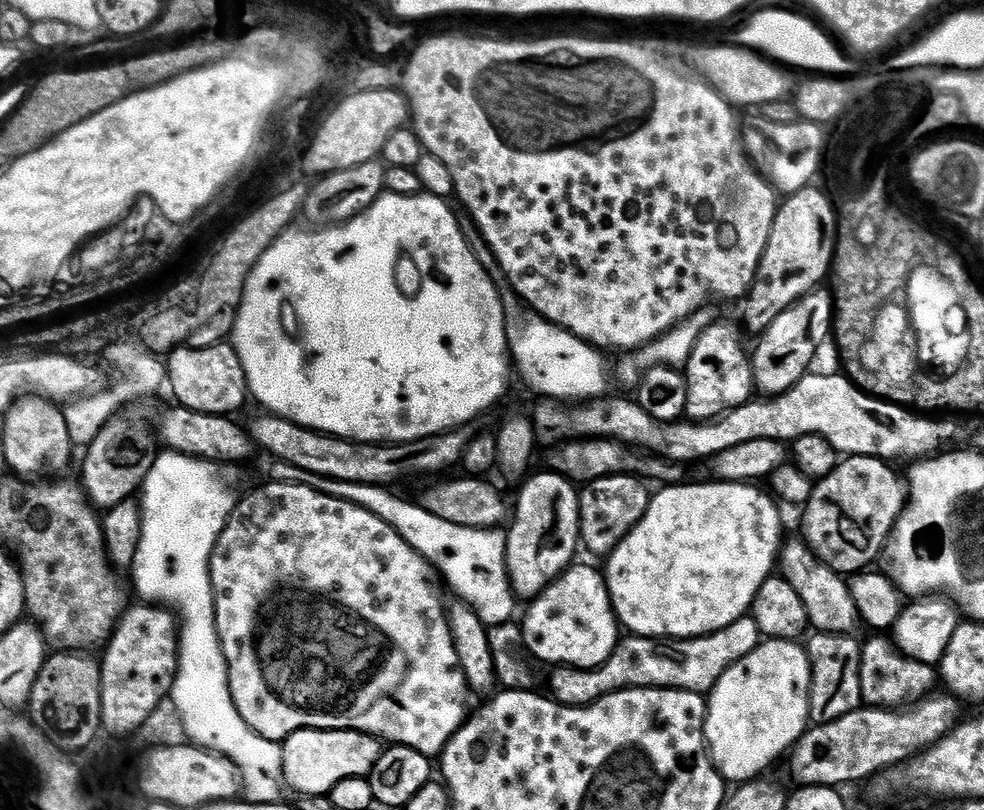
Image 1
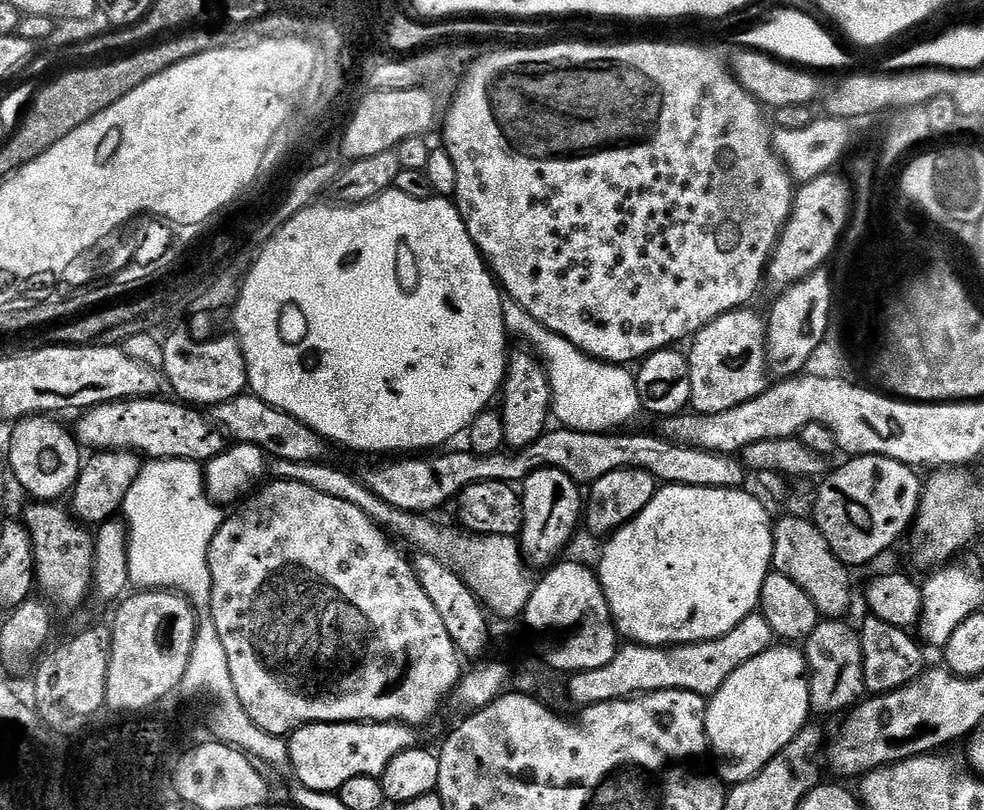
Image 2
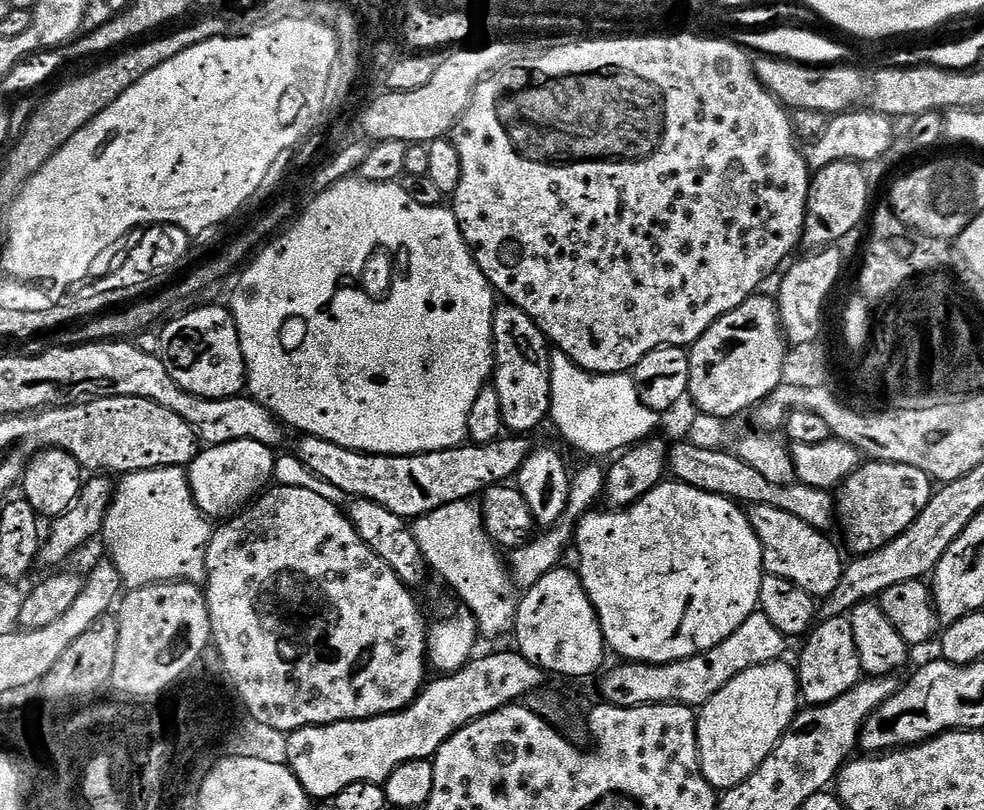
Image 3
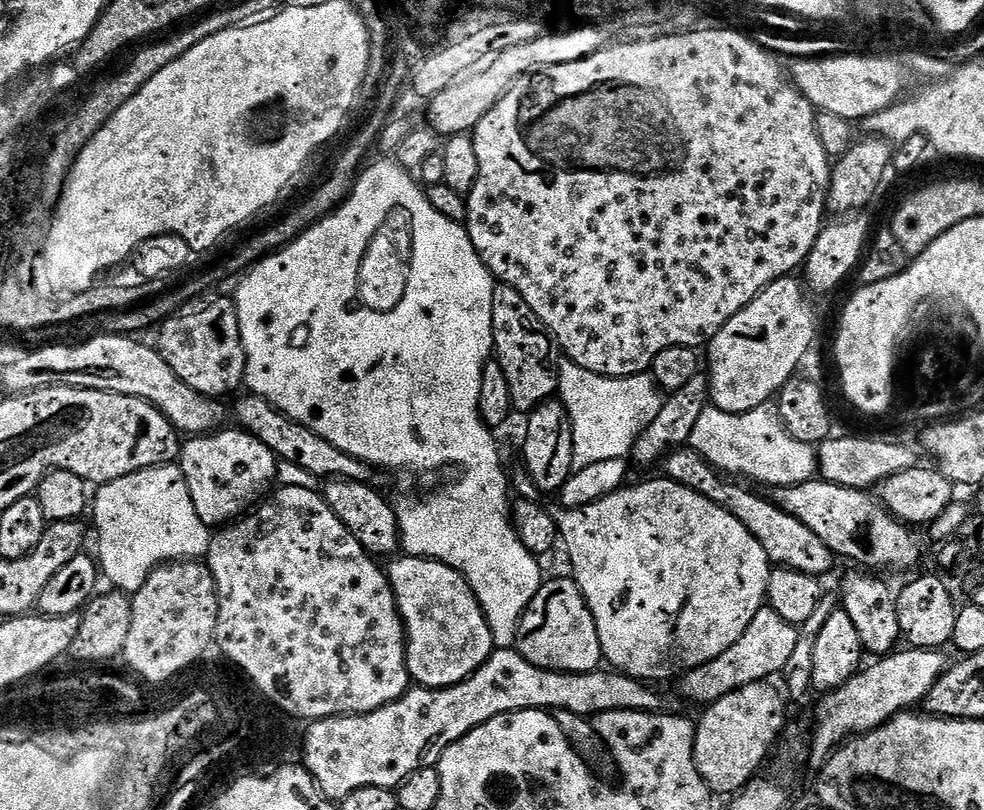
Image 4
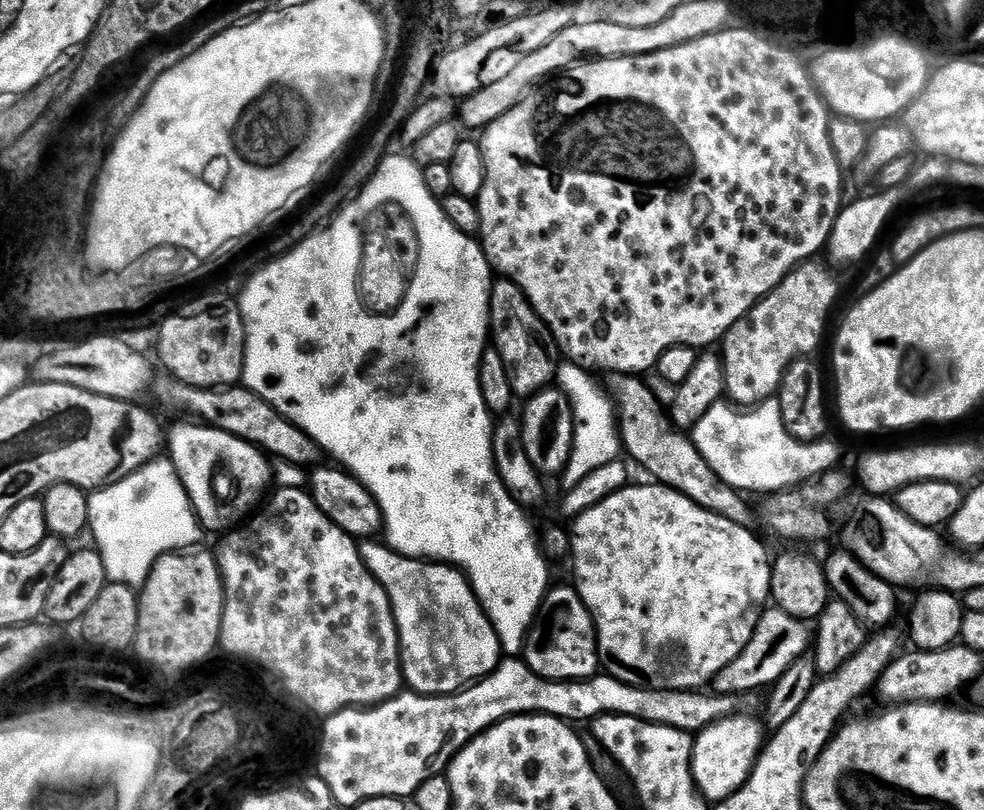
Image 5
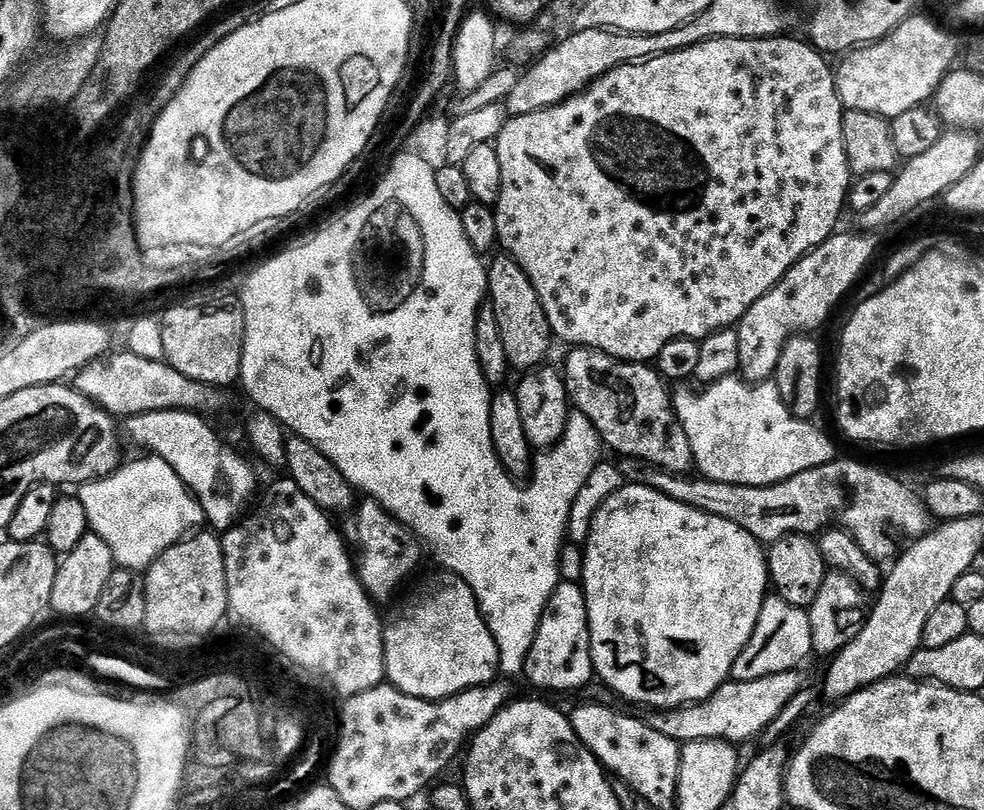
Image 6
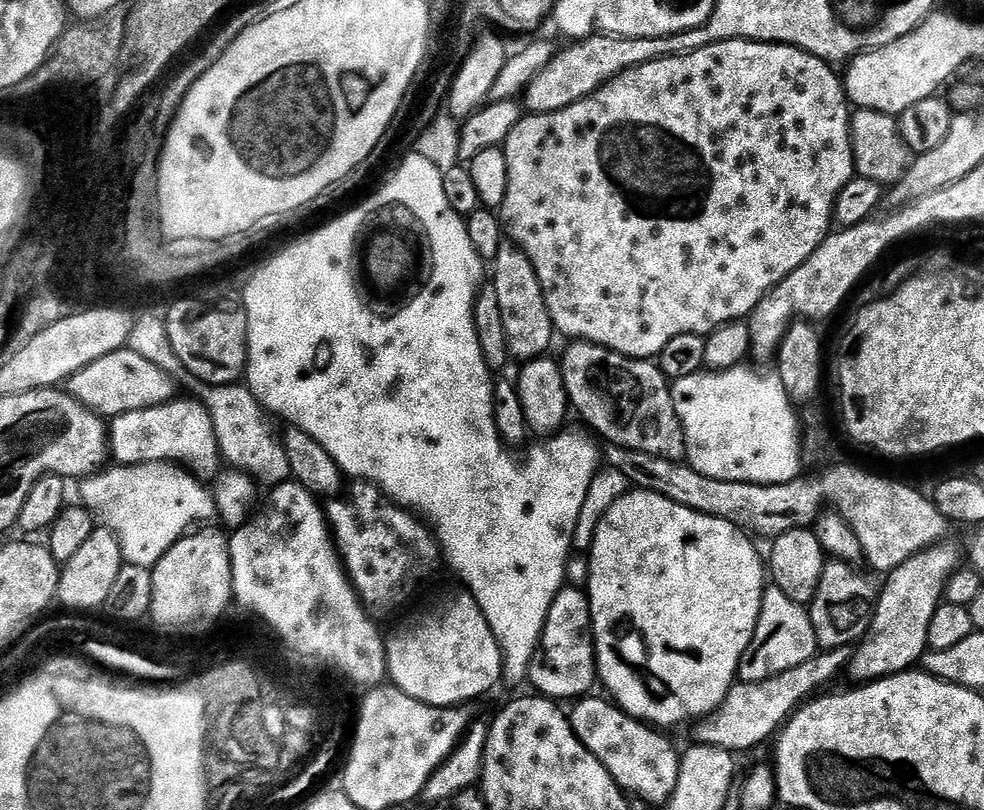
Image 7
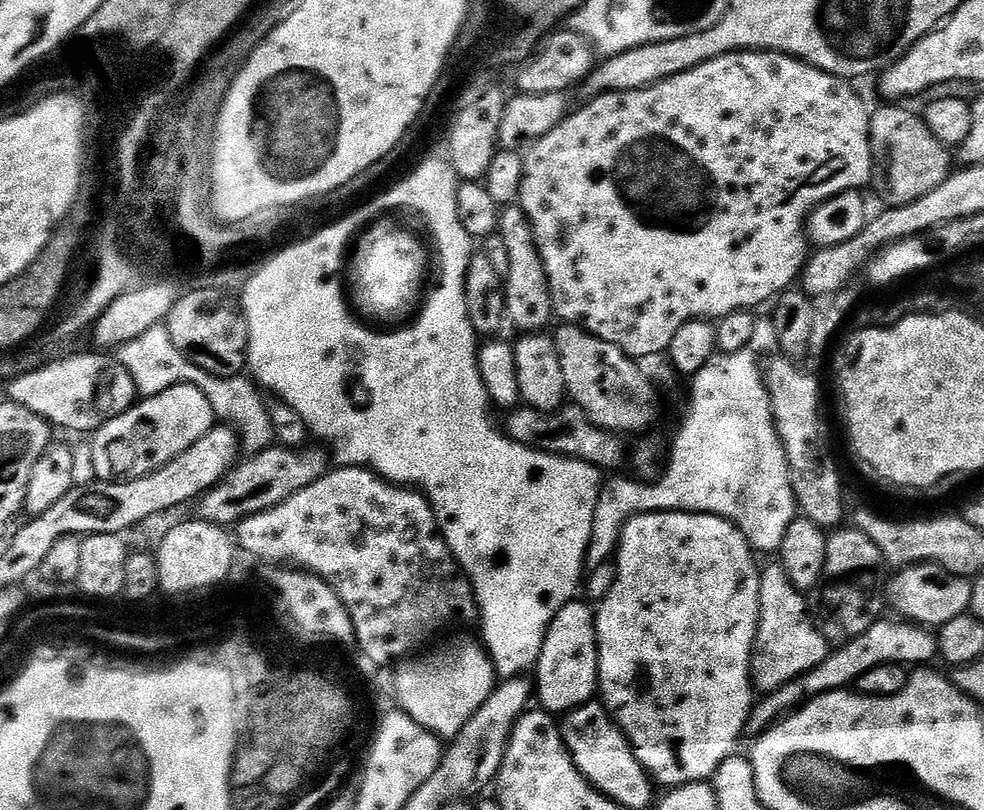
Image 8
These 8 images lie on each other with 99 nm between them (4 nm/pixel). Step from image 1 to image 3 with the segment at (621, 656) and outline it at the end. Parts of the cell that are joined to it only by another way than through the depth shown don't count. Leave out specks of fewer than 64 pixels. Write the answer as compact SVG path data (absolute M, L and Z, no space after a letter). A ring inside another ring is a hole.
M762 611L753 612L730 638L718 642L705 652L694 654L685 660L675 660L669 664L641 664L639 662L620 662L617 668L603 673L604 681L600 684L603 699L618 708L639 708L641 704L686 704L703 706L726 682L730 682L742 670L754 666L775 664L784 652L786 637L780 633L778 626L766 618Z

